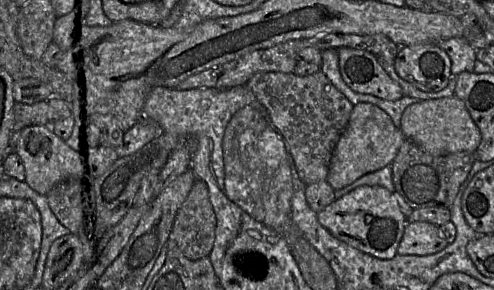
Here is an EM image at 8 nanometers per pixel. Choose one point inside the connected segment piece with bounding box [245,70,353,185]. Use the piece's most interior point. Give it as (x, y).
(310, 112)

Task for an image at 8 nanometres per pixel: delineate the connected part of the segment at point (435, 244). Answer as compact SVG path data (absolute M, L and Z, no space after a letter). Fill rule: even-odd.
M427 221L407 222L397 247L400 255L430 255L448 244L440 228Z

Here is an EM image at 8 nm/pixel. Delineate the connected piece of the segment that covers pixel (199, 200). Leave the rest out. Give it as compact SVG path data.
M197 180L177 214L166 247L174 249L176 246L191 260L209 258L216 225L208 186L203 180Z

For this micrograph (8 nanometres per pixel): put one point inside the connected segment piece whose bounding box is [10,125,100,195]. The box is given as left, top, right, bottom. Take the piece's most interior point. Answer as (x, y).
(47, 159)

